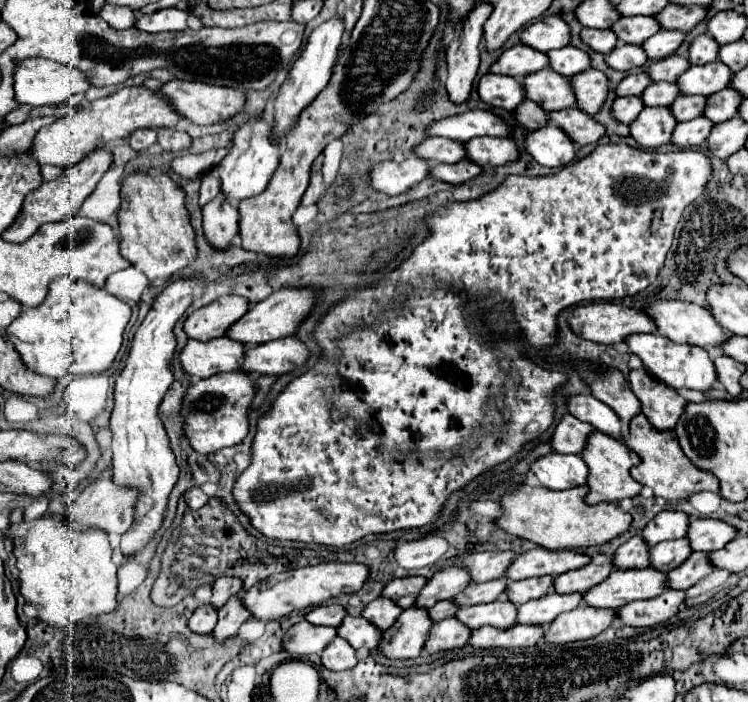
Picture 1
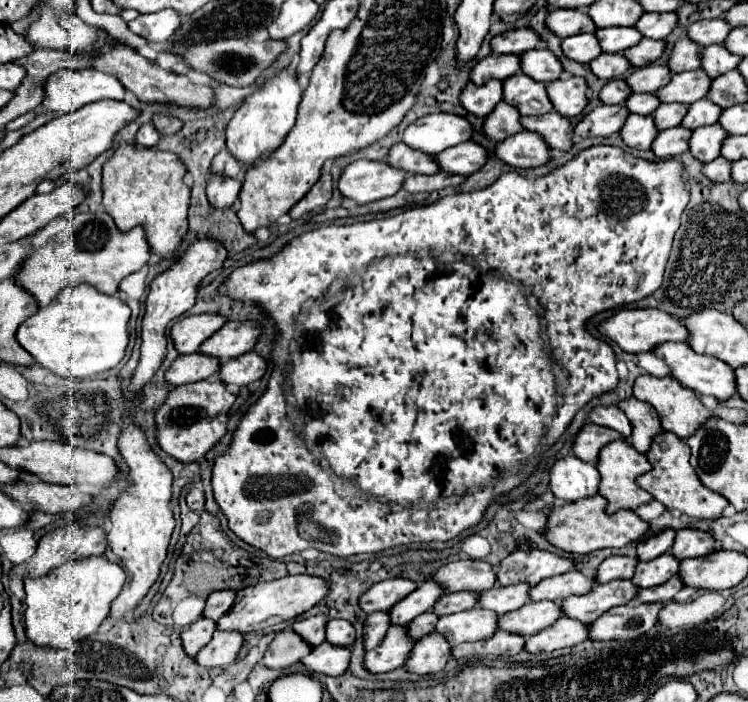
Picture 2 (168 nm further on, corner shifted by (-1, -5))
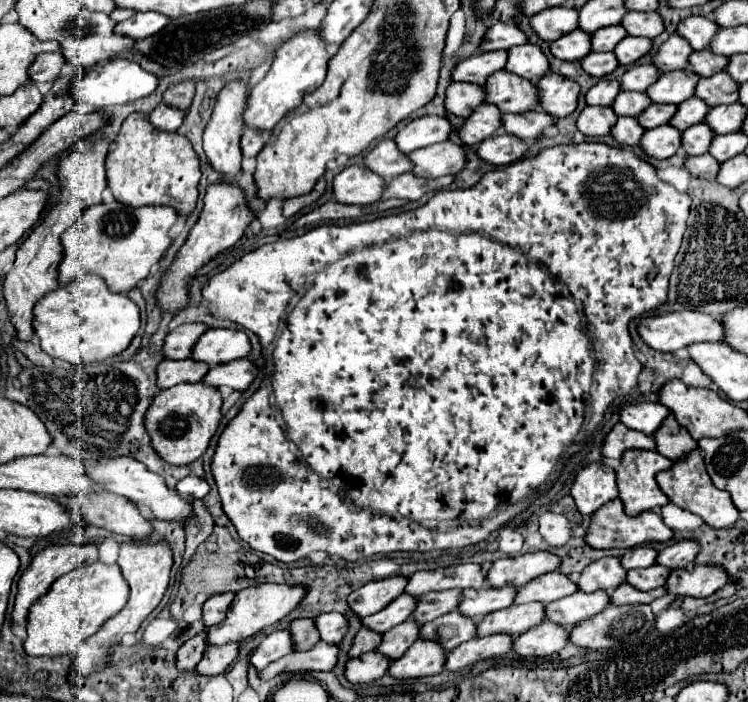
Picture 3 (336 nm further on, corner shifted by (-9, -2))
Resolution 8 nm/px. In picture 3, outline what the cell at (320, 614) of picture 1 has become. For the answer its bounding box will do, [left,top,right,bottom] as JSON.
[290,619,320,651]

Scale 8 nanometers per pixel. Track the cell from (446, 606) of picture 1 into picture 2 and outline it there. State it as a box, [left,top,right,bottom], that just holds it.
[406,612,438,640]

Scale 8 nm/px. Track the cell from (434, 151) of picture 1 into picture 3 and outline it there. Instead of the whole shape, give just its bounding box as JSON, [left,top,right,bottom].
[364,139,410,181]

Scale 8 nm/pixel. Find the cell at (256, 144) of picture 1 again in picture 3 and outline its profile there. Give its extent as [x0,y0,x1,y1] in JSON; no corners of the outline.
[244,31,328,133]

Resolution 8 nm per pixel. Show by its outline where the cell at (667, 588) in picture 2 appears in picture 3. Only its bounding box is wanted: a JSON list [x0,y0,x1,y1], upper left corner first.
[610,583,666,605]

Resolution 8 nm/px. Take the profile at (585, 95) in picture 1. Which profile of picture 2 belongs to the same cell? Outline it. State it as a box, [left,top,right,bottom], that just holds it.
[546,76,586,118]

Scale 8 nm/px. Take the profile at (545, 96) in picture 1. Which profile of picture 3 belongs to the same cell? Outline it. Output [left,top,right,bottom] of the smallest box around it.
[484,71,538,113]

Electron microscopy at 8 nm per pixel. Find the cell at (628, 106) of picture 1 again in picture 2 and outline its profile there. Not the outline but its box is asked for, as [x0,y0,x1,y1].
[574,104,630,138]

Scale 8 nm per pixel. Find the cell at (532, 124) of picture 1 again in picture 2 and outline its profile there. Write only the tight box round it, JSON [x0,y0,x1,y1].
[482,102,520,142]

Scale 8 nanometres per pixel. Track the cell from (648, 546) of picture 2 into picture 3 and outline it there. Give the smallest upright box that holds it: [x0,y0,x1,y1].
[622,547,658,569]

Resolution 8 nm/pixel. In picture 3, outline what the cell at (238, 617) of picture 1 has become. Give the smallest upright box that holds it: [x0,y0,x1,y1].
[196,643,240,675]

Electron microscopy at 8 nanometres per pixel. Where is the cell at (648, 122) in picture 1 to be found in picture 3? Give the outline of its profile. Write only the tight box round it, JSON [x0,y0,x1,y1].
[612,117,646,147]

